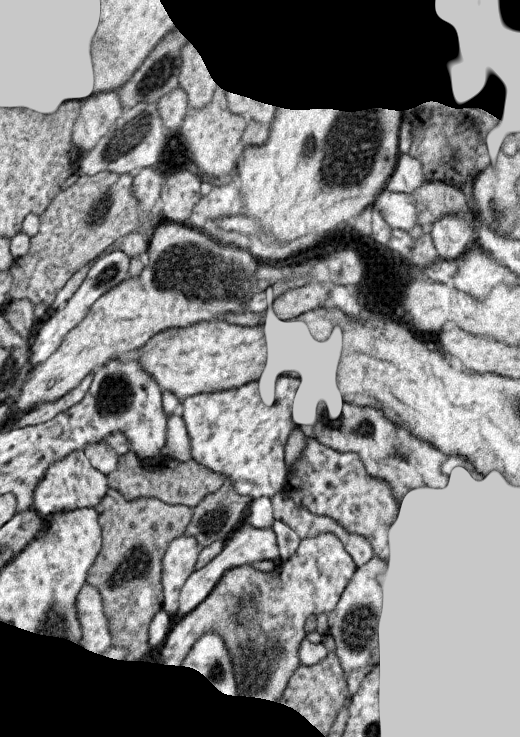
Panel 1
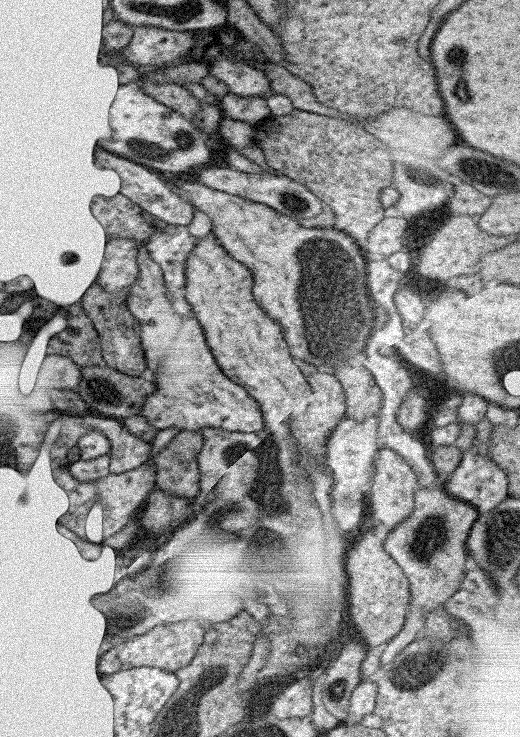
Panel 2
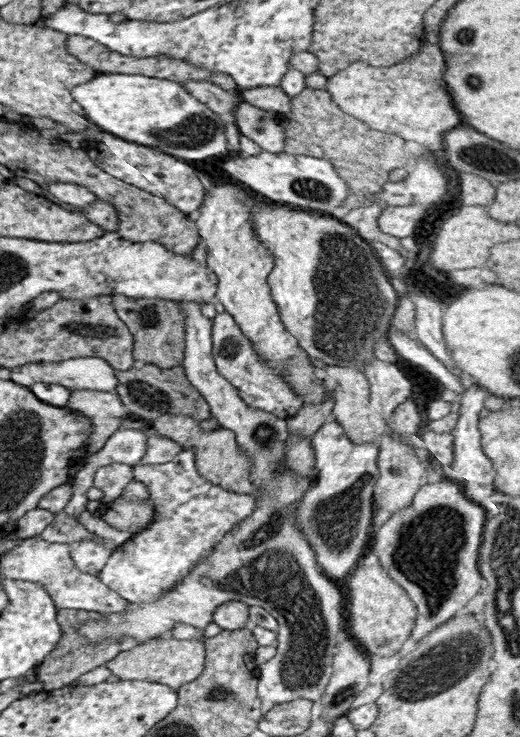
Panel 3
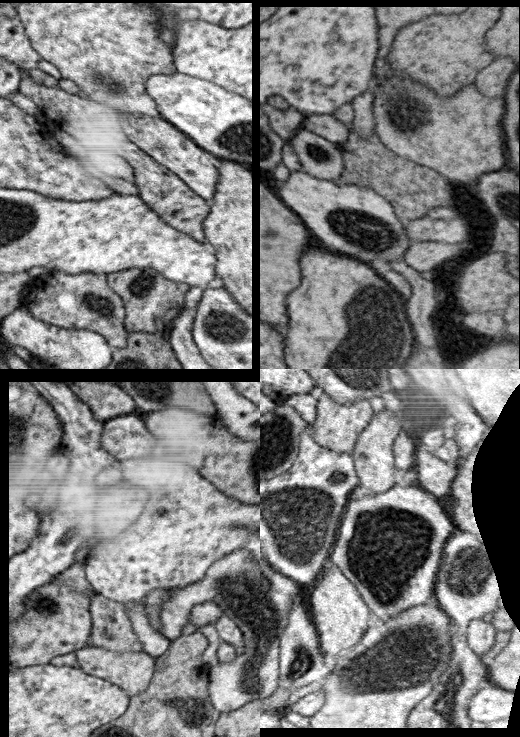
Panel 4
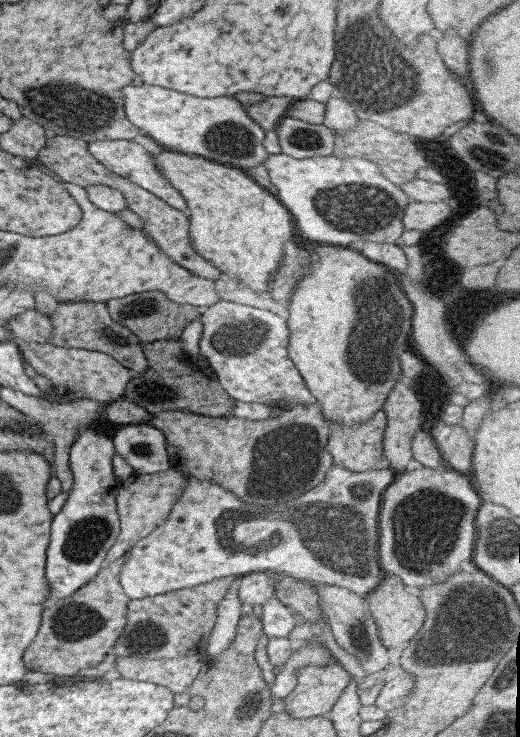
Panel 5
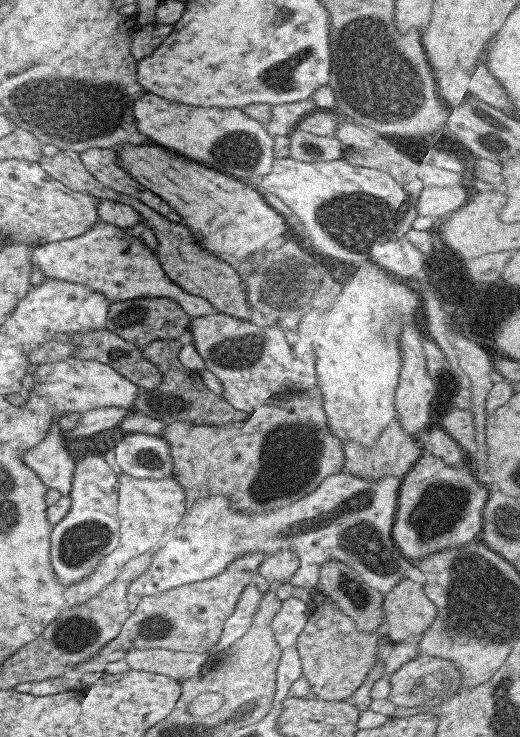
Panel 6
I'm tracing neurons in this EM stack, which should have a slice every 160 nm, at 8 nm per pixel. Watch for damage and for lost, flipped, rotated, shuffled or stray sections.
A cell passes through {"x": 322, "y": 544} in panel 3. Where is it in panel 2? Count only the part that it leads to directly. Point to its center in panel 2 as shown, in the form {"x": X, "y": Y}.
{"x": 348, "y": 452}

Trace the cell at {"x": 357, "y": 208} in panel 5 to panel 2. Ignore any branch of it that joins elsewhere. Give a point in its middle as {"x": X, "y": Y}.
{"x": 289, "y": 198}

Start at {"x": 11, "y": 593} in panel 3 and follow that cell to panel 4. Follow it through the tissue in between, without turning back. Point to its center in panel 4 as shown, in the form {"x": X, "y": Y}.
{"x": 62, "y": 530}

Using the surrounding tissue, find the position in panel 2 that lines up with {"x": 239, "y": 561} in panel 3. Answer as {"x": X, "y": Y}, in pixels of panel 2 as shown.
{"x": 241, "y": 548}

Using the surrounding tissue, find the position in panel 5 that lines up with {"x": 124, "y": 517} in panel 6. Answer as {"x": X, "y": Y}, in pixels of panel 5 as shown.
{"x": 129, "y": 507}

